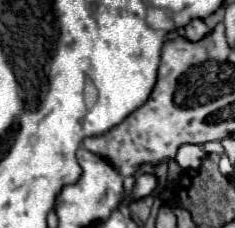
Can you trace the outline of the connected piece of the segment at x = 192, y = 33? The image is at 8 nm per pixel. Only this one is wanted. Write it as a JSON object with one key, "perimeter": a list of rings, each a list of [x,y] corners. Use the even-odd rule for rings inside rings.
{"perimeter":[[[191,19],[191,21],[187,23],[187,27],[185,27],[185,35],[187,35],[187,39],[191,39],[191,41],[199,41],[199,39],[203,39],[207,33],[209,33],[209,29],[207,29],[207,25],[205,25],[203,19]]]}

